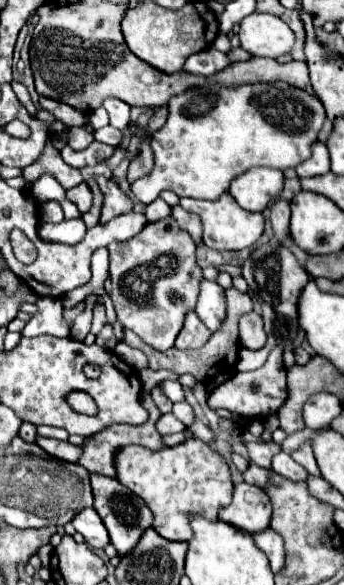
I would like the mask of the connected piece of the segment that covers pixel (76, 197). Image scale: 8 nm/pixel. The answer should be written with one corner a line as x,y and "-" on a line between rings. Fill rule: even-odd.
79,183
77,187
73,187
73,189
67,191
67,199
73,201
79,207
81,213
85,213
85,211
89,211
89,207
93,203
93,193
91,193
91,189
89,189
87,183

